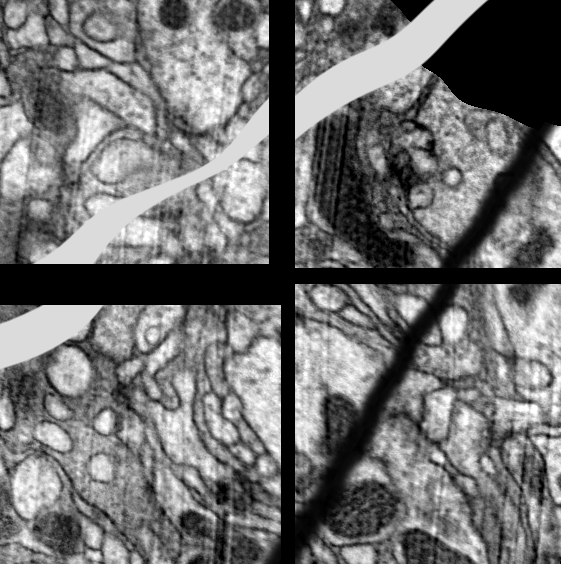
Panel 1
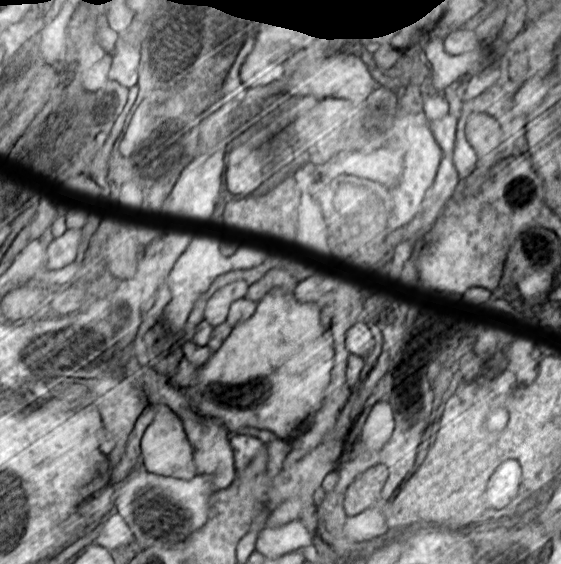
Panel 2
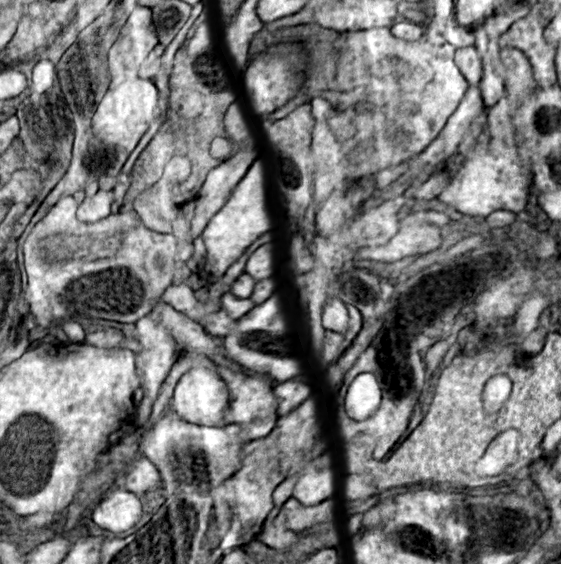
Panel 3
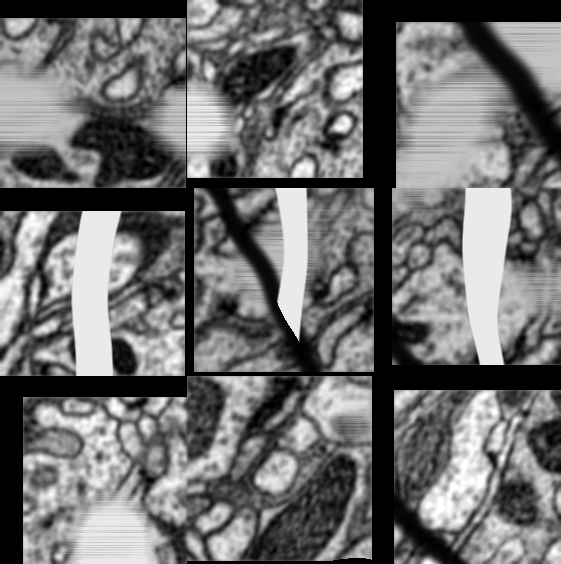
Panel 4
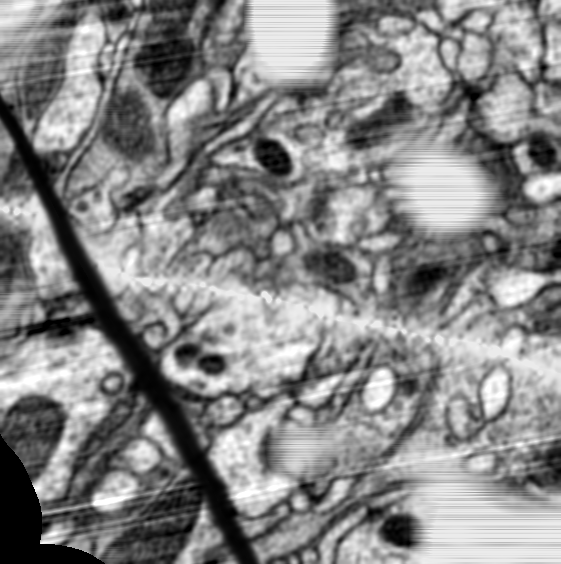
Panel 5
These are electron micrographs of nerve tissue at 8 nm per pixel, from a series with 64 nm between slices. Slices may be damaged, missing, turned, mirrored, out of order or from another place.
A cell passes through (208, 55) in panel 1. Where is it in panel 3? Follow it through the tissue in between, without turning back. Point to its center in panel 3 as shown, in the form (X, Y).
(495, 177)

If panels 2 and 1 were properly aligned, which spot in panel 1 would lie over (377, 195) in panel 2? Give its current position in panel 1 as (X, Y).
(118, 142)

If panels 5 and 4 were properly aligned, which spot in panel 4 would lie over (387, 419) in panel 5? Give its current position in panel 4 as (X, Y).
(31, 42)

